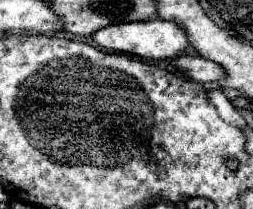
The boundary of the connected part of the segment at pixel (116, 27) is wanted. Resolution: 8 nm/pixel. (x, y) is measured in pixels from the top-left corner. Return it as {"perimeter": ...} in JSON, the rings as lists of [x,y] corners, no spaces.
{"perimeter":[[[147,20],[147,22],[127,22],[127,24],[113,24],[103,30],[97,30],[91,36],[103,50],[107,52],[125,52],[143,60],[175,60],[191,48],[189,36],[181,30],[175,22],[167,20]]]}

